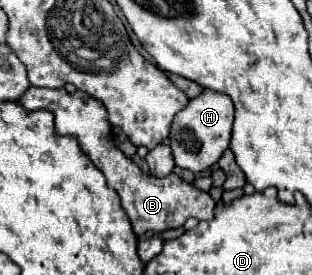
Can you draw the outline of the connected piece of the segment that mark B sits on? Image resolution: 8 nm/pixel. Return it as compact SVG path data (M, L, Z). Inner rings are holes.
M32 86L24 94L24 98L20 98L20 104L26 110L50 110L56 116L56 132L70 134L70 136L78 138L84 154L88 154L88 158L98 166L98 170L104 172L108 186L118 194L120 206L124 208L136 238L144 236L148 230L162 234L164 230L184 226L184 222L190 216L194 216L198 220L214 218L216 202L206 192L194 188L192 184L184 182L176 174L168 174L164 178L148 176L130 158L126 158L117 146L114 146L108 112L104 110L104 104L98 102L96 98L92 98L80 90L74 94L68 94L64 88L52 90L52 88L34 88Z

